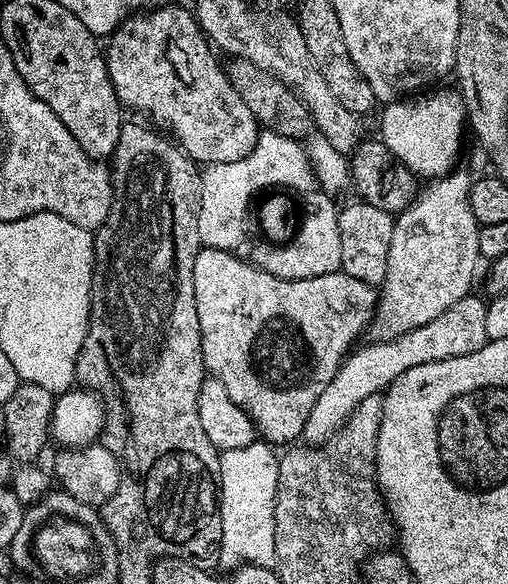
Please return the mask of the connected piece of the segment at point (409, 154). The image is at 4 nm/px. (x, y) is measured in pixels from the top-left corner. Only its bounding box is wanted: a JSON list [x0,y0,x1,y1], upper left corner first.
[378,89,465,180]

